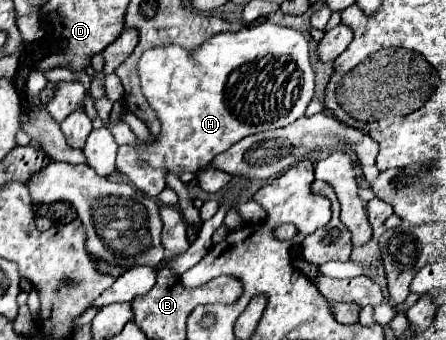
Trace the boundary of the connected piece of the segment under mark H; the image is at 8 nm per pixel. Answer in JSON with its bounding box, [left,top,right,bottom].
[116,21,314,197]

